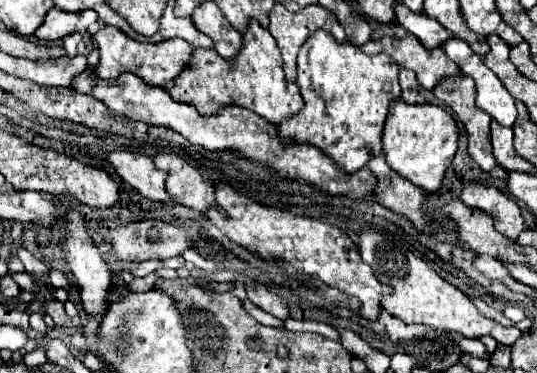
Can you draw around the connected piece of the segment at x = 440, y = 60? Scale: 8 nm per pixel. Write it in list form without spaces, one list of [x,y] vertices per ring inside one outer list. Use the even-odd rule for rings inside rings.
[[[409,35],[407,39],[395,39],[395,37],[383,37],[377,41],[367,41],[361,47],[365,53],[375,55],[375,53],[387,53],[391,55],[403,69],[411,69],[417,73],[417,81],[427,89],[435,89],[435,85],[443,77],[455,77],[461,75],[459,67],[443,55],[443,49],[431,49],[427,51],[415,35]]]

